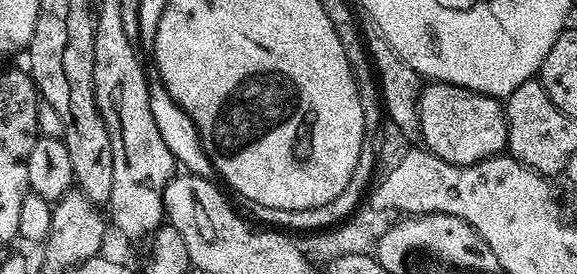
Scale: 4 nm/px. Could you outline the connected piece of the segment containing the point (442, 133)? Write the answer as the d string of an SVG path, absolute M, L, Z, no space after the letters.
M442 81L426 84L419 98L419 137L424 148L456 165L474 165L506 152L507 119L504 104L486 93L476 93Z

